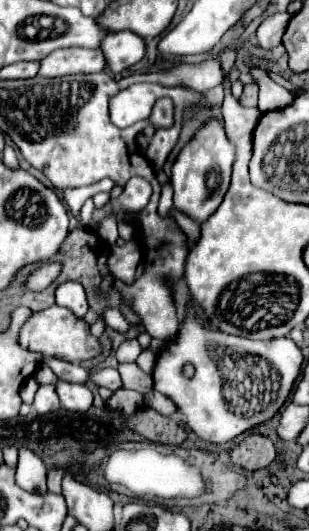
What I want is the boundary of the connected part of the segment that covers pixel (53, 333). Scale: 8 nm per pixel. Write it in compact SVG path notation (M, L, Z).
M52 305L48 309L32 313L20 329L18 343L20 343L20 347L24 347L28 351L42 353L46 357L56 357L56 359L70 361L70 363L80 363L80 361L86 361L100 353L100 343L98 343L98 339L94 339L90 335L90 329L84 323L84 319L74 317L72 311L68 311L60 305Z

